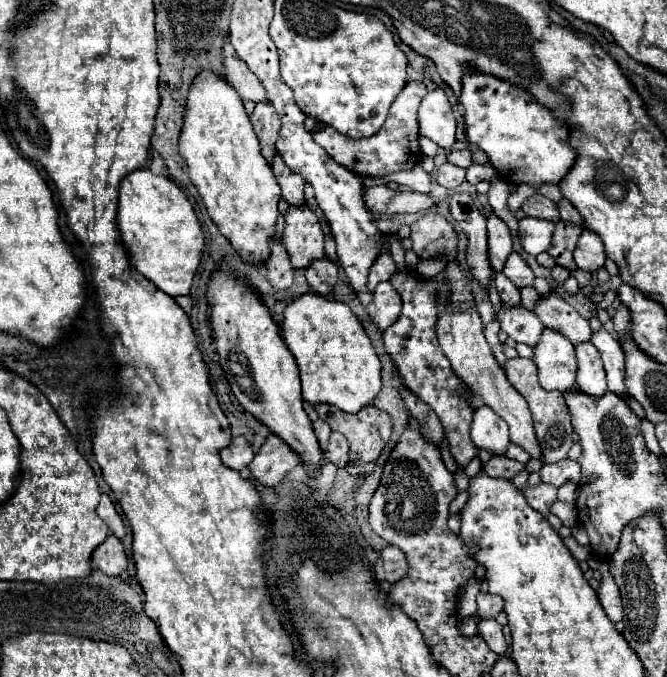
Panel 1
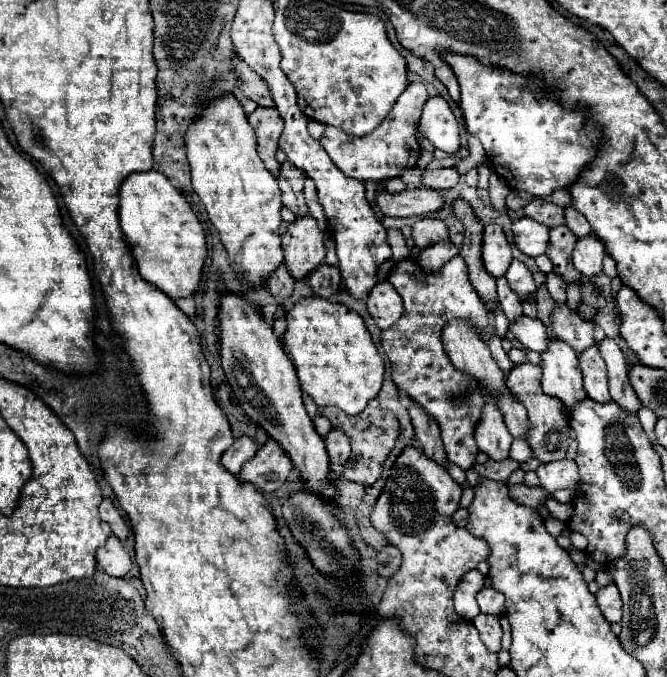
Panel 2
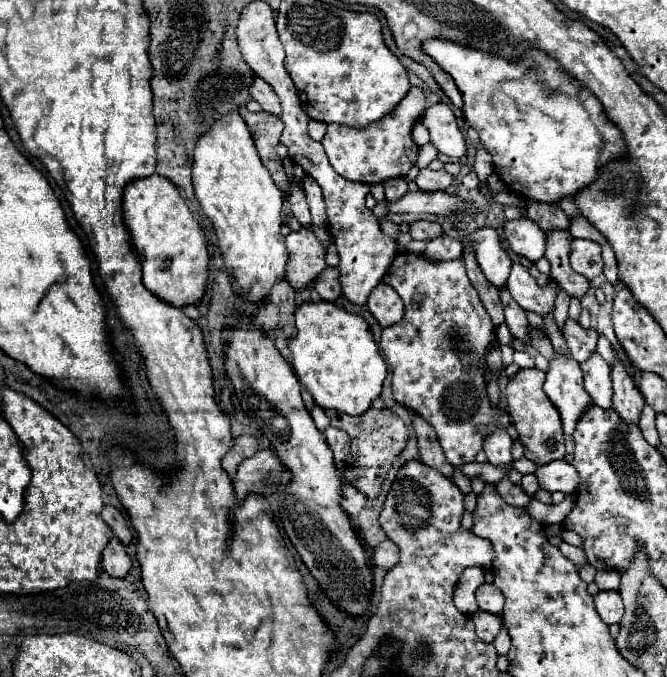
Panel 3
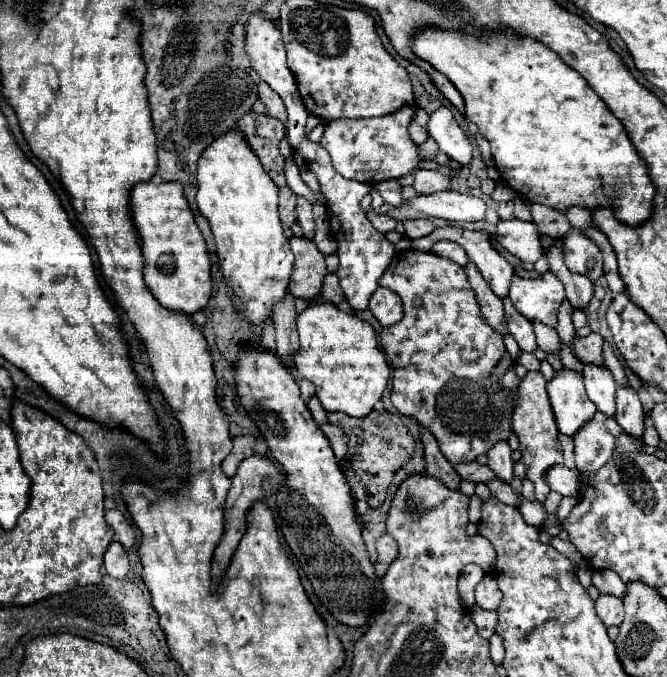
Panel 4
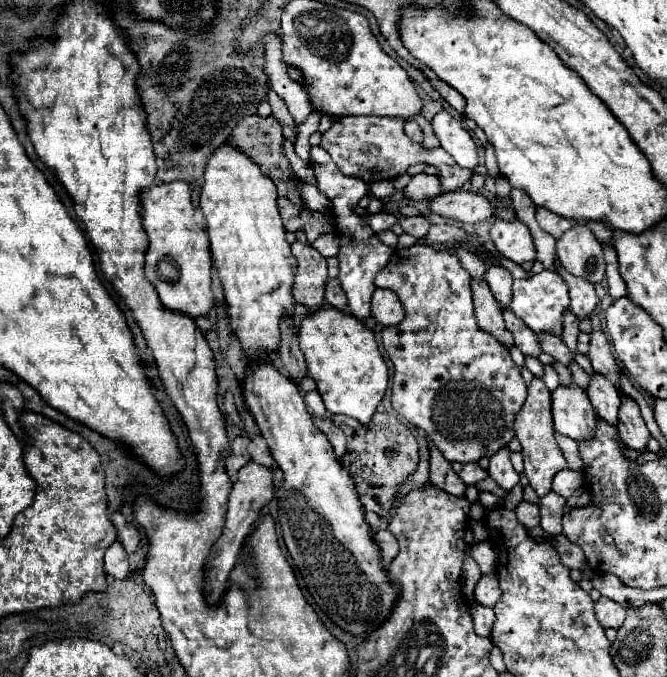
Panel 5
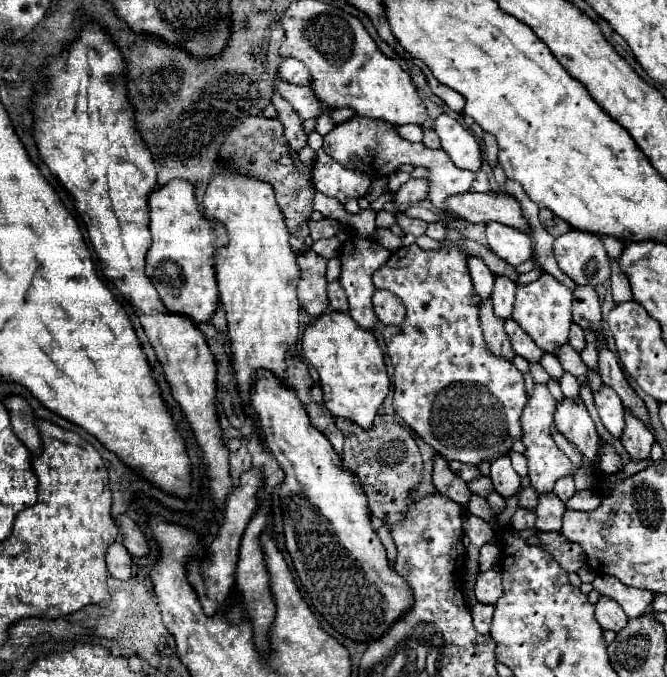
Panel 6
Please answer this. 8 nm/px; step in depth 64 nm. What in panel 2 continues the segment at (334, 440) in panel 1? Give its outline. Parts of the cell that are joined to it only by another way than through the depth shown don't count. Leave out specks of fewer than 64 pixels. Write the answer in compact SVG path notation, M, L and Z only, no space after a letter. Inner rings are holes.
M330 430L328 436L326 436L326 448L328 448L328 454L330 454L330 462L334 466L342 466L348 456L350 456L350 444L348 444L348 436L340 430Z

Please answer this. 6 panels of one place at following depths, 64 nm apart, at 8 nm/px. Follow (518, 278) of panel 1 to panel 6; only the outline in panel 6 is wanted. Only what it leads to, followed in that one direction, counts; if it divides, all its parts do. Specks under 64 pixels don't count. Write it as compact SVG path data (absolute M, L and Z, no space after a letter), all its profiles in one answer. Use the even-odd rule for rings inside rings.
M542 274L532 284L518 286L512 318L536 342L536 346L542 352L556 354L560 346L568 344L568 332L572 324L572 292L564 284L560 284L554 276Z

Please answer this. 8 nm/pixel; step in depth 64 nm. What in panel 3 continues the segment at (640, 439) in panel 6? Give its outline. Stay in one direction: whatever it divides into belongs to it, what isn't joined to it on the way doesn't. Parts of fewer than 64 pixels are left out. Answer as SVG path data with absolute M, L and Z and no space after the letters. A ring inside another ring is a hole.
M616 354L616 364L612 368L612 382L614 382L614 398L612 398L612 408L618 412L618 416L628 422L628 424L638 424L642 408L644 408L644 398L640 396L640 390L636 384L630 380L630 376L624 370L622 360Z

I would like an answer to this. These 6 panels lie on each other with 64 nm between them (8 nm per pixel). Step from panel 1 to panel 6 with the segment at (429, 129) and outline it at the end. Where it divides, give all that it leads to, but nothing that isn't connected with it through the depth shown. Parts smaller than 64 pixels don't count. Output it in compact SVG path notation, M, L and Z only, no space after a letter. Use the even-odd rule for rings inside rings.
M442 114L436 118L436 134L442 140L442 150L452 158L458 168L478 172L482 166L482 150L478 140L462 128L460 122Z

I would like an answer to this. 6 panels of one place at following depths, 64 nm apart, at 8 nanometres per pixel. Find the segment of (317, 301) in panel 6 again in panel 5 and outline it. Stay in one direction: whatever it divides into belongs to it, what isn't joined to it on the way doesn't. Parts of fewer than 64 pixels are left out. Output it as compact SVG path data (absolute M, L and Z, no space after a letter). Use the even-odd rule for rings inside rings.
M302 242L292 244L292 254L298 260L292 294L298 304L308 306L310 310L318 310L324 304L324 288L328 282L326 258Z

